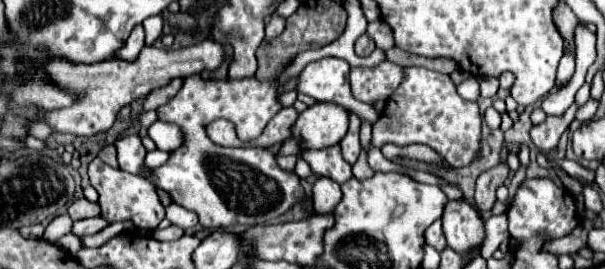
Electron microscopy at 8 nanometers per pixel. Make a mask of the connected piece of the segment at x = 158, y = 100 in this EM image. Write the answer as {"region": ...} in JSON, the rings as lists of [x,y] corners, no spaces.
{"region":[[[174,79],[170,85],[166,85],[162,89],[154,89],[154,93],[150,93],[144,99],[144,109],[150,111],[150,109],[158,109],[158,107],[166,105],[180,89],[182,89],[182,79]]]}

